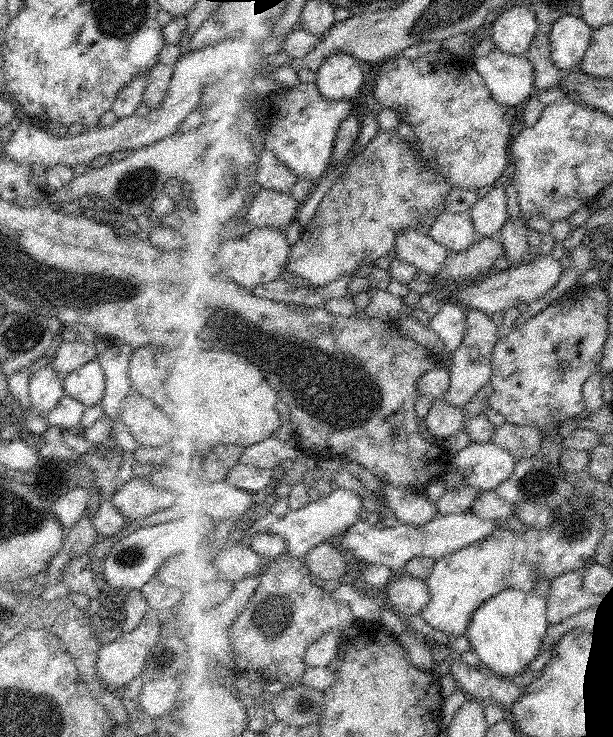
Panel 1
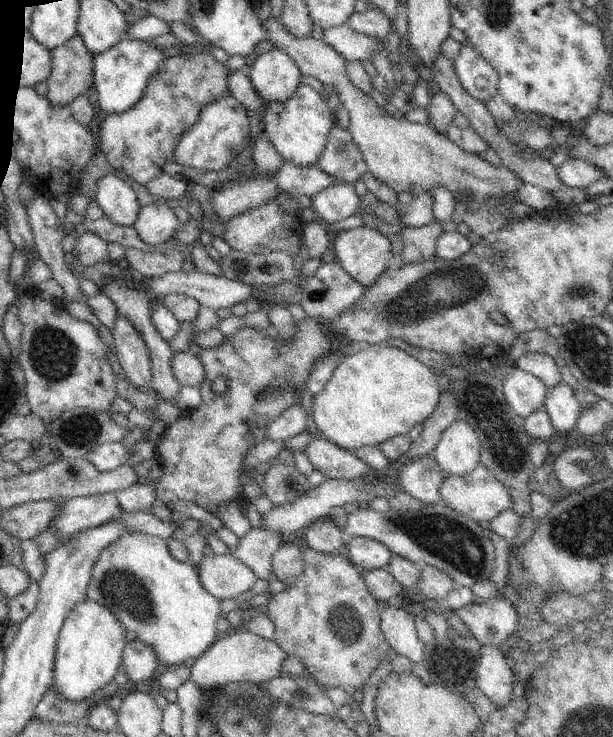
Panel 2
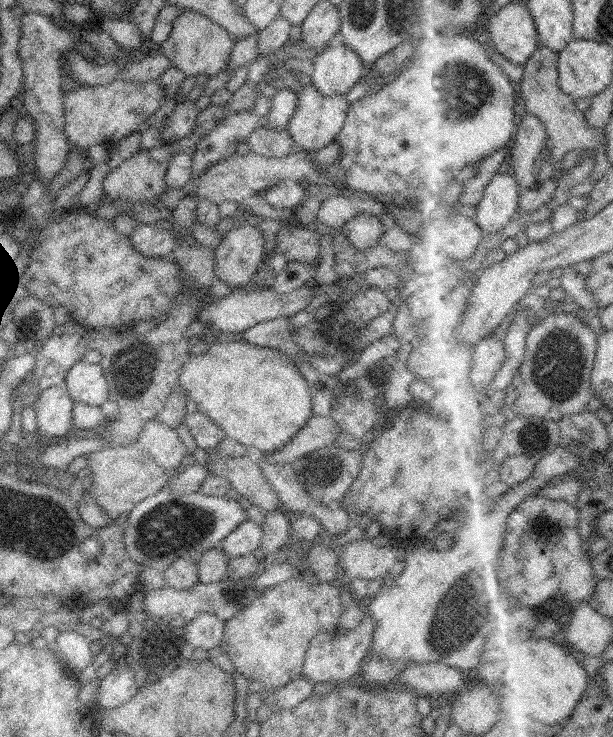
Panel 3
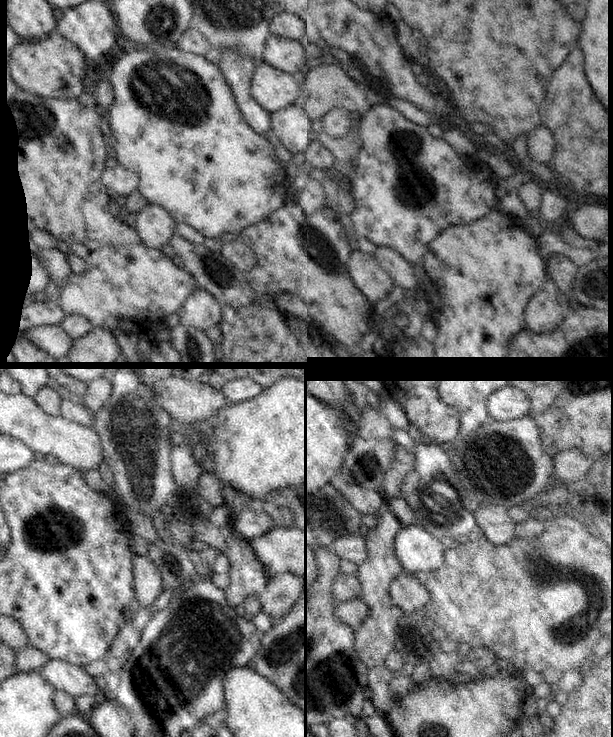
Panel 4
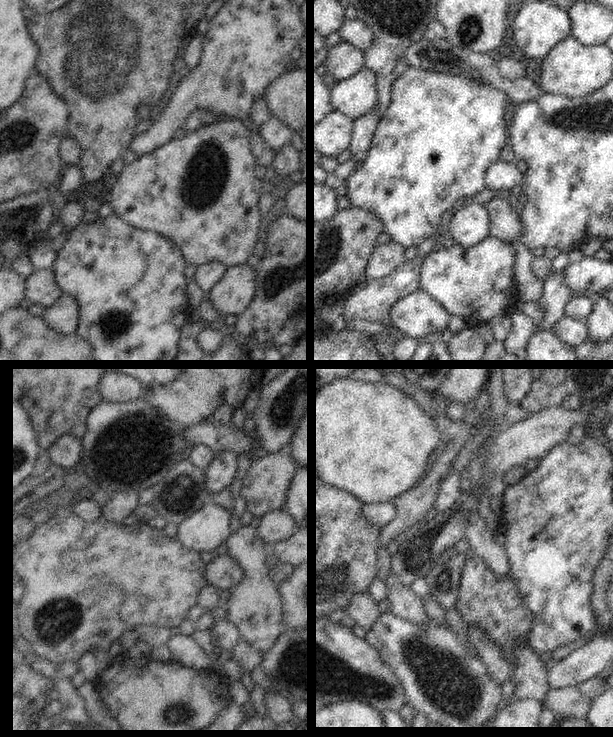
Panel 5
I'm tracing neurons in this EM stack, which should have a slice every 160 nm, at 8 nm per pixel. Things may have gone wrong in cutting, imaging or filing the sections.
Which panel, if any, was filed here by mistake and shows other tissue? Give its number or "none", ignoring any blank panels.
none

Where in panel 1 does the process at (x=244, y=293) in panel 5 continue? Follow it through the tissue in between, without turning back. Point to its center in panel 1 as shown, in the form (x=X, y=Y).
(x=258, y=257)

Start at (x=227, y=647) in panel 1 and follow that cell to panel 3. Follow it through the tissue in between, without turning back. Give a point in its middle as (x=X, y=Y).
(x=205, y=631)

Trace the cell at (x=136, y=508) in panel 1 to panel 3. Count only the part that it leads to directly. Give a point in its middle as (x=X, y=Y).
(x=121, y=476)

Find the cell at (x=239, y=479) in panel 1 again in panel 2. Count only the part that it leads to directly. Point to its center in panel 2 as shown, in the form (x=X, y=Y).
(x=336, y=463)

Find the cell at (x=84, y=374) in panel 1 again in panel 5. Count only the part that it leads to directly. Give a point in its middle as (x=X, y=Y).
(x=115, y=387)

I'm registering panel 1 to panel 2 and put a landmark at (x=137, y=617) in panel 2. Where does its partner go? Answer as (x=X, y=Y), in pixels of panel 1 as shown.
(x=474, y=625)

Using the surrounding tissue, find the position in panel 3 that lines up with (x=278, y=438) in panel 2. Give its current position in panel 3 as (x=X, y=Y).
(x=333, y=429)

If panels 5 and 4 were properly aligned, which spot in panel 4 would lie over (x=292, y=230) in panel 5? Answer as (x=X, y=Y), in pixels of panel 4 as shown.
(x=313, y=227)

